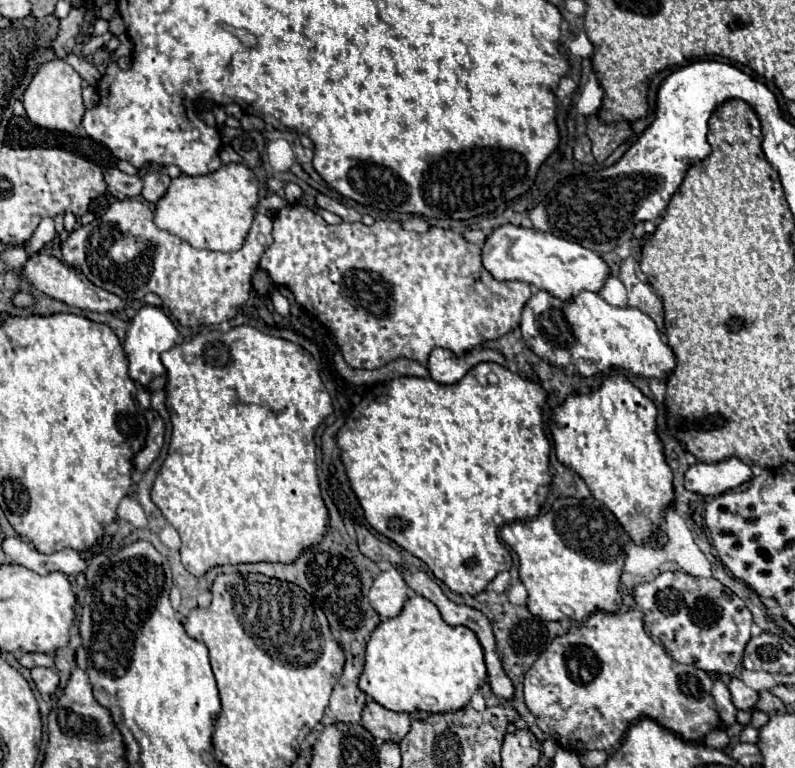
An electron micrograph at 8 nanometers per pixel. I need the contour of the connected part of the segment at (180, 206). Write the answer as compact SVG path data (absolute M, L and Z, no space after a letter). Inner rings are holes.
M231 162L205 176L179 174L171 180L167 192L155 202L153 220L159 228L187 240L195 248L233 252L241 248L257 212L257 190L257 176L243 164Z

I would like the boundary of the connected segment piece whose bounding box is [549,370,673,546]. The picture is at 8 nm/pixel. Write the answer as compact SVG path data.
M611 370L609 376L601 380L599 388L591 390L589 394L573 392L561 404L557 404L549 422L557 460L585 480L595 500L609 508L633 542L641 546L651 542L653 530L661 526L663 508L673 500L673 472L663 458L663 446L655 434L655 418L655 404L643 396L641 390L635 388L623 374Z

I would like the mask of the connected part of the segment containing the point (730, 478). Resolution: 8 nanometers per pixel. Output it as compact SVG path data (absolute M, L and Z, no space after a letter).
M727 458L717 464L697 462L685 472L685 488L701 496L719 496L751 478L751 468L737 458Z

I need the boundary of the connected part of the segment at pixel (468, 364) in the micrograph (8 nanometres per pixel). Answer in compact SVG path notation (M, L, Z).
M435 348L429 356L429 372L431 378L439 384L453 384L457 380L461 380L467 370L471 370L475 364L479 362L497 362L497 364L507 364L507 358L499 352L499 350L469 350L461 356L443 350L443 348Z

